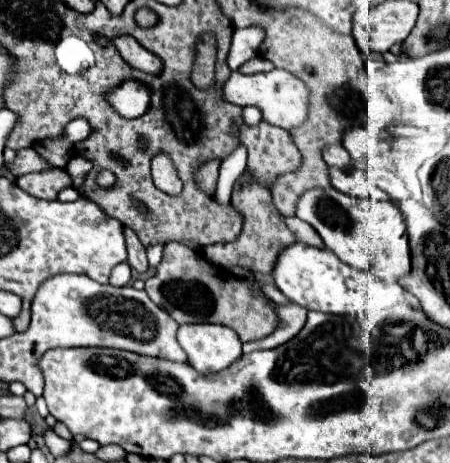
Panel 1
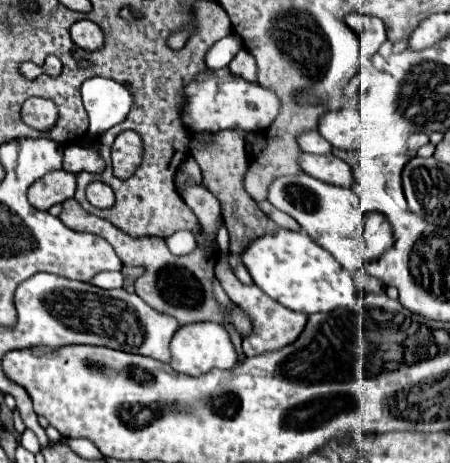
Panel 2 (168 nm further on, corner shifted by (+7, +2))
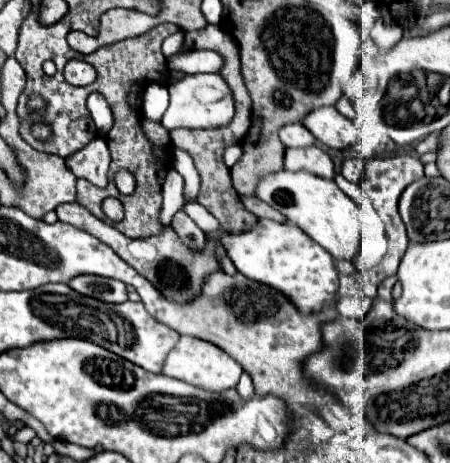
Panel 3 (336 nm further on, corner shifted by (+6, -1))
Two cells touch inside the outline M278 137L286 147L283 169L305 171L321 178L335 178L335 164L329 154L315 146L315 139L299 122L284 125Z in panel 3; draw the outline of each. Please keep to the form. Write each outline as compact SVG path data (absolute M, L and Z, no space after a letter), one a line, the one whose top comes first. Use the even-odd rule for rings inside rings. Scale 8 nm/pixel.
M299 122L284 125L281 130L278 130L278 137L284 147L288 148L306 148L315 145L312 133Z
M315 145L306 148L286 147L283 169L310 172L326 179L335 178L337 172L329 154Z

